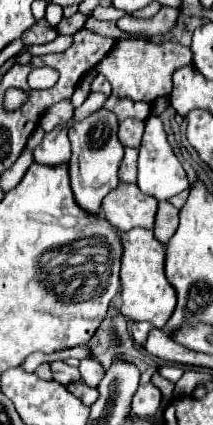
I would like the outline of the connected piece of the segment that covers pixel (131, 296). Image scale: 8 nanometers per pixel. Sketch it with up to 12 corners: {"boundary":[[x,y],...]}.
{"boundary":[[152,230],[122,236],[120,314],[162,328],[176,290]]}

